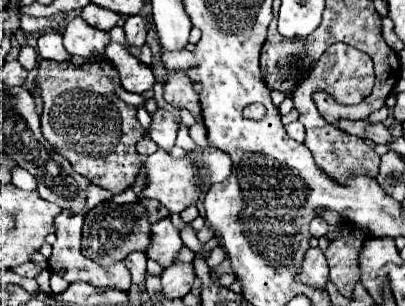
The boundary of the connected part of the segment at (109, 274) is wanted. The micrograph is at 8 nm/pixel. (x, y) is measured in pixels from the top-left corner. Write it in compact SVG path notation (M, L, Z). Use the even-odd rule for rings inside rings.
M63 210L57 218L55 218L55 234L57 234L57 242L53 244L53 254L49 258L49 266L55 274L59 274L61 278L65 278L67 282L87 282L91 286L97 288L117 288L117 290L129 290L131 286L131 274L125 266L125 262L115 262L109 266L99 266L97 262L93 262L91 258L81 254L81 226L83 226L83 216L75 214L73 210Z

